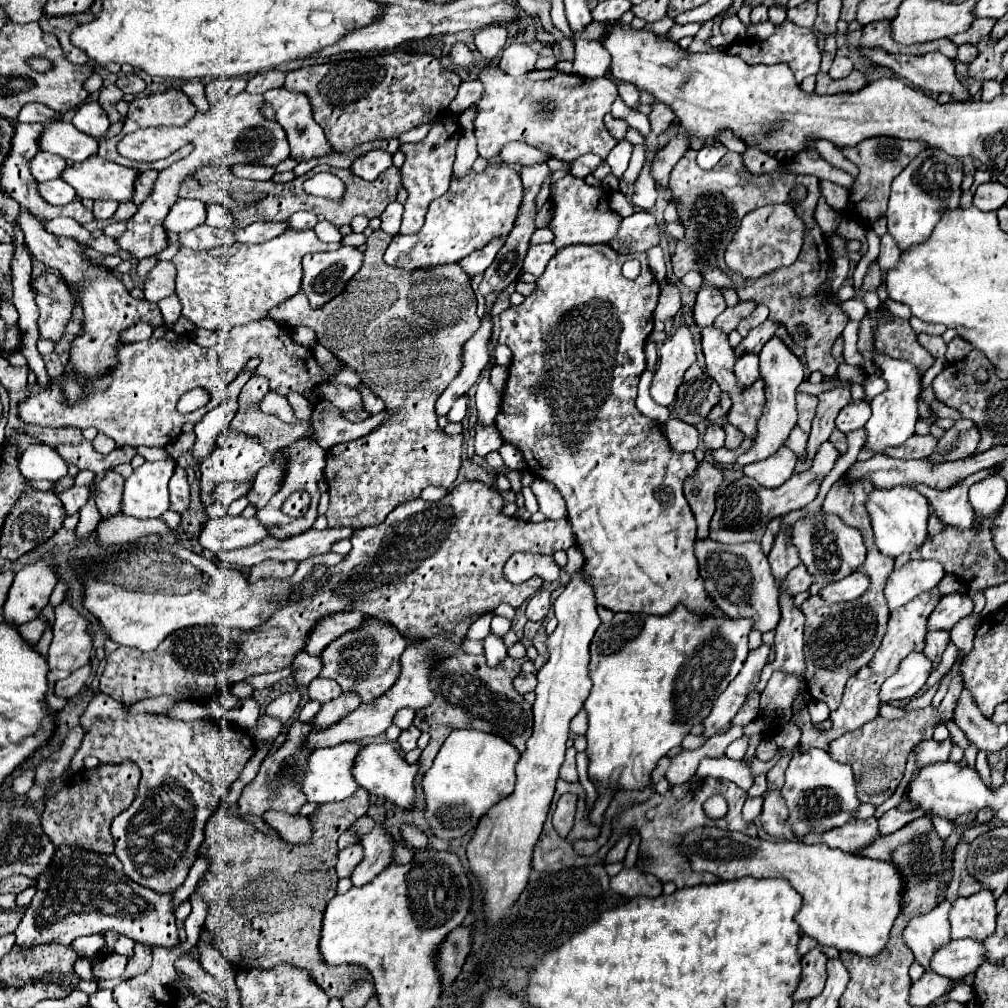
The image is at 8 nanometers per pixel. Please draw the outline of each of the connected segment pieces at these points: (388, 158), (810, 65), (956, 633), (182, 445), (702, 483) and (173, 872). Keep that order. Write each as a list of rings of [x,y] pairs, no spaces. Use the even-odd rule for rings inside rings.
[[[372,150],[366,156],[358,158],[352,164],[352,172],[364,180],[374,180],[378,178],[384,170],[388,170],[392,166],[392,154],[384,152],[384,150]]]
[[[786,20],[782,26],[776,28],[776,34],[770,36],[768,40],[738,40],[728,48],[730,54],[740,56],[744,62],[748,64],[778,64],[778,62],[786,62],[792,68],[792,74],[796,76],[798,82],[802,82],[806,76],[818,74],[820,70],[820,60],[822,60],[822,52],[818,48],[818,38],[814,28],[802,28],[792,24],[790,20]]]
[[[970,614],[970,616],[966,616],[964,620],[960,620],[960,624],[956,624],[950,630],[952,632],[952,642],[958,646],[958,650],[962,654],[962,660],[972,650],[972,640],[974,640],[976,630],[980,628],[980,622],[982,622],[982,618],[978,614]]]
[[[194,432],[180,434],[176,440],[172,440],[172,442],[166,446],[166,450],[170,452],[170,456],[172,456],[174,460],[178,460],[182,454],[186,454],[186,452],[194,446],[194,442],[196,442],[196,434],[194,434]]]
[[[702,462],[696,474],[684,484],[684,496],[694,512],[700,540],[708,538],[710,518],[714,514],[714,498],[722,480],[724,476],[716,466],[712,466],[710,462]]]
[[[94,694],[90,698],[86,710],[80,716],[80,724],[88,730],[88,734],[84,736],[82,746],[72,758],[70,768],[74,772],[82,768],[82,760],[86,756],[96,756],[100,764],[122,764],[130,760],[142,772],[136,800],[112,824],[116,858],[122,862],[126,876],[136,884],[142,884],[160,894],[172,894],[178,886],[184,884],[188,870],[196,860],[196,850],[198,850],[198,844],[202,844],[202,832],[204,832],[206,820],[218,808],[220,800],[228,796],[232,782],[240,776],[242,768],[256,752],[254,738],[242,728],[222,724],[216,720],[206,720],[206,718],[182,722],[182,720],[172,720],[160,714],[132,716],[126,712],[126,706],[122,706],[120,702],[114,702],[104,694]]]

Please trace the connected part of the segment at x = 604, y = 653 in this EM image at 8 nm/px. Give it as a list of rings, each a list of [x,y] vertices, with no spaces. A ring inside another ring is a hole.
[[[684,604],[666,616],[648,614],[614,614],[610,622],[600,624],[592,640],[590,678],[592,692],[584,702],[588,712],[588,756],[590,780],[600,784],[600,790],[610,782],[618,788],[644,788],[656,762],[666,756],[694,724],[700,724],[712,710],[714,700],[738,676],[748,656],[750,620],[730,620],[714,614],[694,614]]]

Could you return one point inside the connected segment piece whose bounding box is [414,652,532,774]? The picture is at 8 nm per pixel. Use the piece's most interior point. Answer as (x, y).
(468, 693)

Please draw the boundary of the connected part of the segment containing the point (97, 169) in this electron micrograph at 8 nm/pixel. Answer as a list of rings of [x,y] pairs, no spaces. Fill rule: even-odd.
[[[90,156],[80,164],[66,166],[60,174],[60,178],[76,190],[78,198],[104,198],[116,202],[132,200],[136,176],[132,168],[122,168],[100,156]]]

